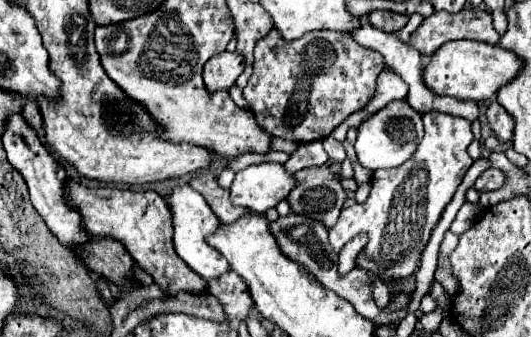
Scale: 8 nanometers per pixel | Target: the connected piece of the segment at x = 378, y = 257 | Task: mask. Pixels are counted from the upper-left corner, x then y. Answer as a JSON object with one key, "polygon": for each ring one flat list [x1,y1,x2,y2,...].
{"polygon":[[429,111,423,115,423,125,425,137,415,155,399,167,375,171,367,201,341,209,337,225,329,231,335,253,357,235,367,233,367,245,361,253,377,263,387,279,407,279,419,269,421,253,429,243,433,227,461,185,465,171,473,165,473,159,467,155,467,145,473,141,471,123,467,119]]}

